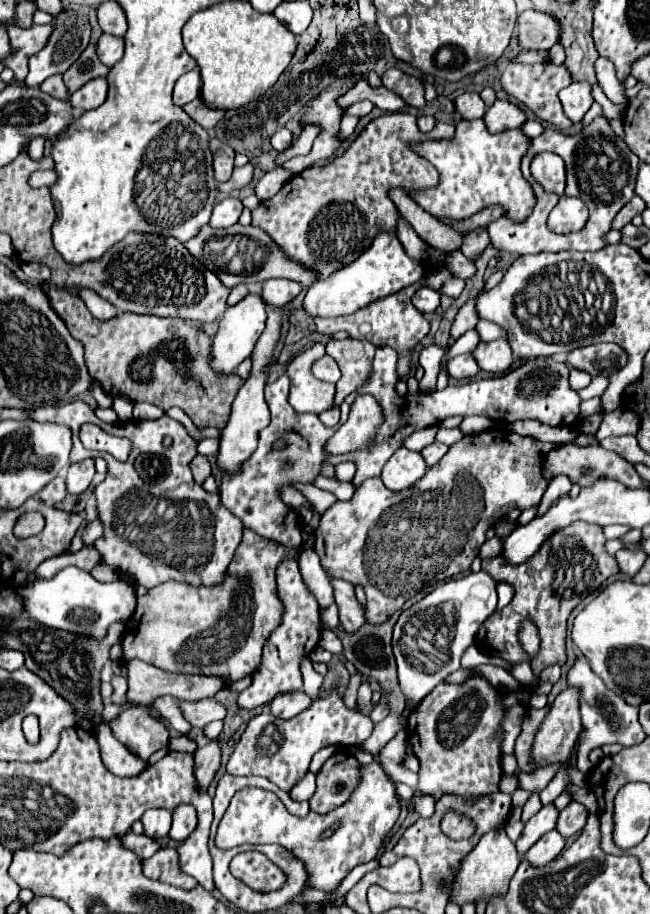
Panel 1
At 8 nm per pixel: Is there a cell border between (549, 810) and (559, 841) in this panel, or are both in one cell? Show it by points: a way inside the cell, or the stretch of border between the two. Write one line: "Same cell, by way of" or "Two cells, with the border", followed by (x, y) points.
Two cells, with the border (523, 857), (542, 835), (556, 828)

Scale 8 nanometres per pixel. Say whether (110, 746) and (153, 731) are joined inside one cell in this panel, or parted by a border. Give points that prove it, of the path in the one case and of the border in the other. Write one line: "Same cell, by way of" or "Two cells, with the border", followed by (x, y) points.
Two cells, with the border (107, 723), (114, 737), (120, 743), (129, 747), (130, 751), (139, 755), (139, 758), (147, 760)

